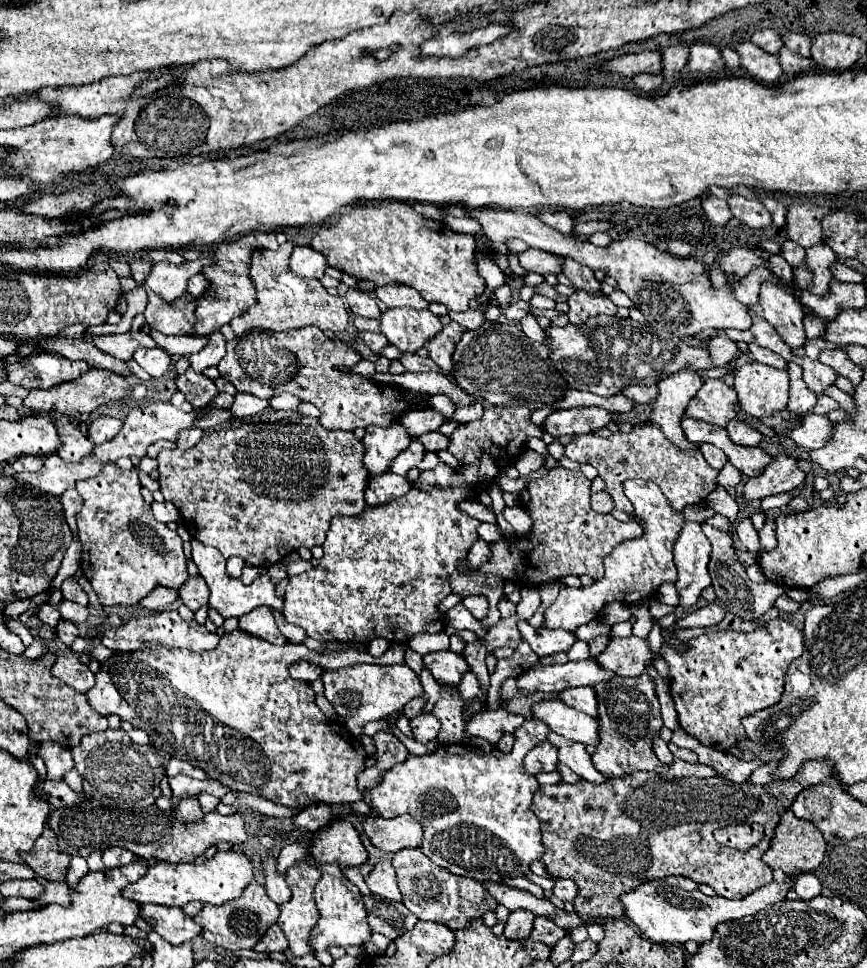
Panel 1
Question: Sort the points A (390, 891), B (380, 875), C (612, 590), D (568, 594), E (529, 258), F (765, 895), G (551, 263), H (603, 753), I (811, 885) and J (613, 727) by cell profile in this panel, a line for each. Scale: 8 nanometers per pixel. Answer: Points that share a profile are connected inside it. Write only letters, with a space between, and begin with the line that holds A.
A B
C D
E G
F
H J
I

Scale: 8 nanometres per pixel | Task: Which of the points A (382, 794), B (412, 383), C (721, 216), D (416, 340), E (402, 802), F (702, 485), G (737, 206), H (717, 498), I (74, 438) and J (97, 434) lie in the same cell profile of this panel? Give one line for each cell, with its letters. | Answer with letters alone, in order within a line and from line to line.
A E
B
C
D
F
G
H
I
J

